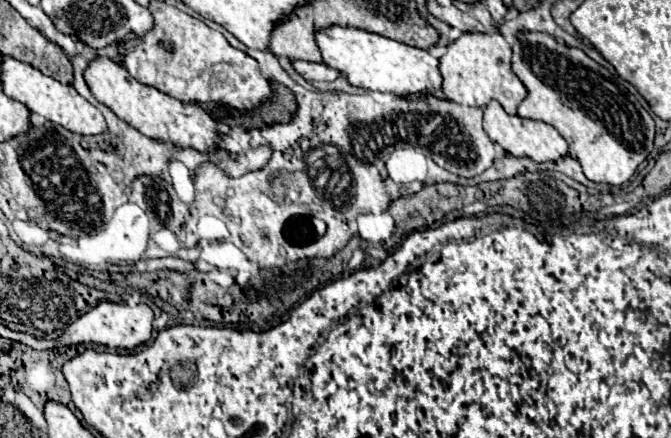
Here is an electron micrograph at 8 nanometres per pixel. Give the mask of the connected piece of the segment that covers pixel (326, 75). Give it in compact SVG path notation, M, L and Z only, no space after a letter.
M292 61L292 67L298 75L302 75L306 81L334 81L340 77L340 73L328 65L308 63L308 61Z

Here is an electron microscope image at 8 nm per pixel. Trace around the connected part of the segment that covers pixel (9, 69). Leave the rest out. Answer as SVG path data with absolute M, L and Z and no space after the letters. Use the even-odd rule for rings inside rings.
M4 57L2 61L2 85L4 85L4 93L20 103L24 103L30 111L42 115L44 119L72 131L72 133L80 133L80 135L100 135L106 133L106 121L102 117L102 113L88 103L82 95L78 95L78 91L72 85L62 85L56 79L40 73L38 69L34 69L28 63L16 61L12 57Z

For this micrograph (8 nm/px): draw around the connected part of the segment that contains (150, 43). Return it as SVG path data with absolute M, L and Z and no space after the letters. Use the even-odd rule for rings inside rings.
M152 1L150 13L154 15L154 29L140 45L128 45L128 53L122 55L128 73L136 81L178 101L212 101L230 105L238 111L252 111L272 97L270 81L262 77L258 61L244 51L234 49L228 41L222 41L220 33L210 29L204 21L194 19L164 1Z

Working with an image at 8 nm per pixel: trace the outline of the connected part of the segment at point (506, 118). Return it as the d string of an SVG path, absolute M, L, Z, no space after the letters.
M490 101L490 105L484 109L484 131L494 143L498 143L506 153L514 157L528 157L536 163L546 163L546 161L558 161L560 157L568 155L568 143L554 127L542 121L508 115L498 101Z

